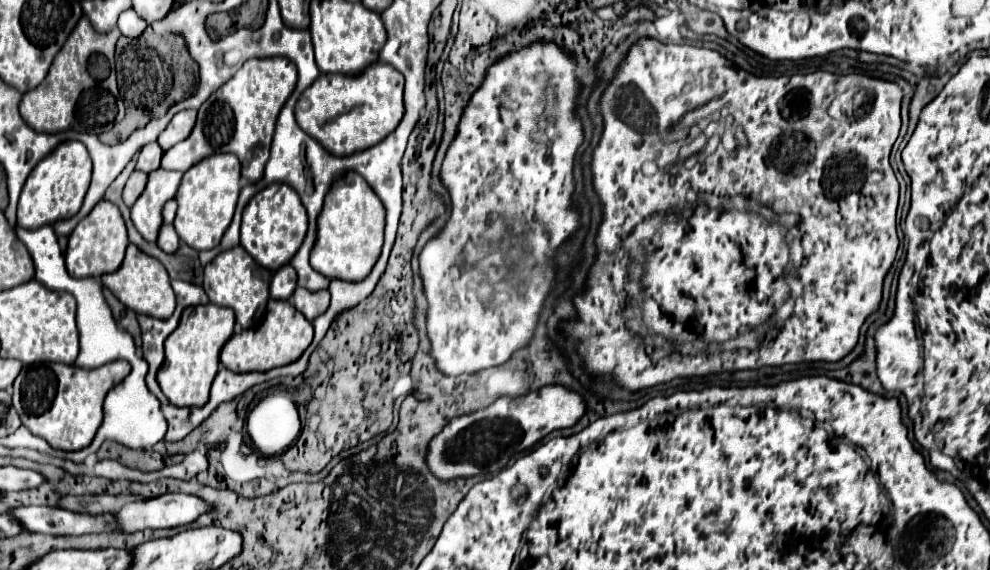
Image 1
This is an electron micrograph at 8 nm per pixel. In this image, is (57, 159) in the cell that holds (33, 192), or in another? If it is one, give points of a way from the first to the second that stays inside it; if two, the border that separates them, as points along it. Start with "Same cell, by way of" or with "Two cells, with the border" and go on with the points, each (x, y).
Same cell, by way of (39, 194)

